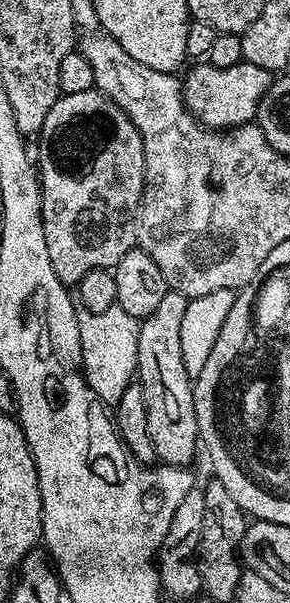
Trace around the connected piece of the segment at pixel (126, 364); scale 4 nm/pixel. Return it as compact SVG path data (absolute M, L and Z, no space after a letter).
M78 306L77 320L81 342L81 371L85 380L102 404L115 405L119 397L123 397L123 389L134 382L137 374L141 324L138 319L131 317L131 313L118 306L103 309L103 313L91 313L86 307Z

